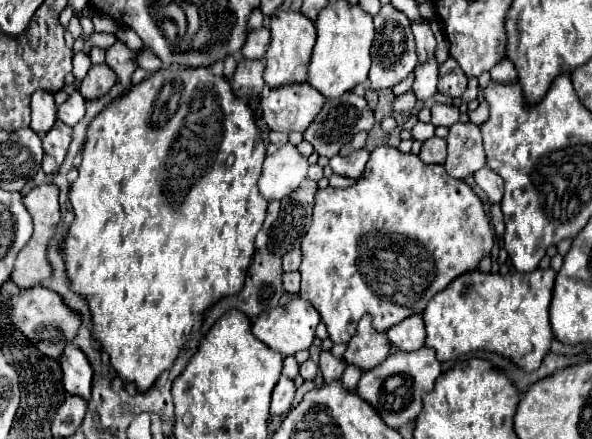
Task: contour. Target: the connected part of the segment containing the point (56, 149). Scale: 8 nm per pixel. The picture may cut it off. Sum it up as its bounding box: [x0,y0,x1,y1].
[42,122,72,172]

